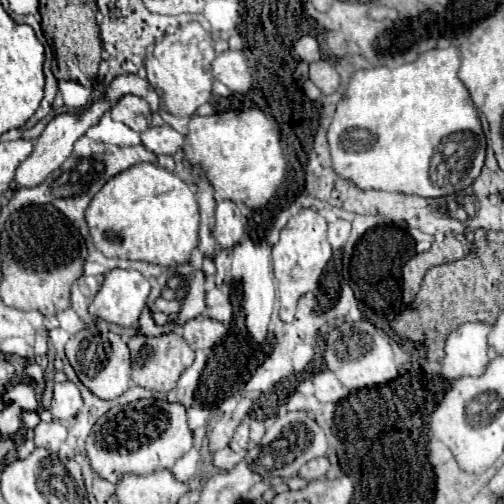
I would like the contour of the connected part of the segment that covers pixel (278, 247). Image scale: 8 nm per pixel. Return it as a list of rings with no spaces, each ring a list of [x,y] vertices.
[[[304,208],[288,220],[284,230],[280,232],[278,244],[272,246],[274,276],[280,292],[280,320],[284,322],[294,320],[296,302],[300,300],[302,294],[318,288],[320,274],[326,262],[330,260],[330,256],[332,256],[332,248],[326,240],[326,220],[314,208]]]

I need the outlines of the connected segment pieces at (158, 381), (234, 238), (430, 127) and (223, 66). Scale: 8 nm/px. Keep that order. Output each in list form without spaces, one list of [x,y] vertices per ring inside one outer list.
[[[168,332],[162,336],[136,334],[128,340],[128,348],[132,354],[132,380],[142,388],[160,390],[160,392],[172,390],[176,386],[182,370],[186,370],[194,360],[194,350],[176,332]]]
[[[222,200],[216,204],[216,228],[214,238],[220,248],[232,248],[244,238],[244,226],[240,222],[238,206],[230,200]]]
[[[450,46],[444,50],[428,50],[414,62],[398,68],[374,66],[358,70],[350,78],[328,128],[328,146],[336,176],[350,180],[360,190],[372,188],[422,198],[450,196],[470,186],[482,170],[486,138],[482,134],[480,120],[476,118],[476,108],[470,100],[470,94],[458,80],[458,68],[458,48]]]
[[[226,50],[218,54],[212,62],[212,76],[232,92],[248,92],[252,86],[252,74],[242,50]]]

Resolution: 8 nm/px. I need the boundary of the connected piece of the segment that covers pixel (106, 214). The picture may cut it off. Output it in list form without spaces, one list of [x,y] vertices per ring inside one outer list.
[[[140,162],[140,164],[132,166],[132,168],[116,174],[114,178],[110,178],[110,180],[104,184],[104,188],[92,198],[92,202],[90,202],[88,210],[86,210],[86,222],[88,222],[90,234],[92,234],[94,246],[96,246],[104,256],[108,256],[108,258],[126,258],[126,260],[132,260],[132,268],[136,268],[136,266],[134,266],[136,262],[146,262],[146,264],[152,264],[154,268],[155,264],[158,264],[158,266],[184,264],[184,262],[190,260],[190,254],[192,254],[194,246],[198,244],[198,202],[196,202],[196,196],[194,196],[192,188],[190,188],[184,180],[180,180],[174,172],[168,172],[168,170],[164,170],[164,168],[160,168],[160,166],[154,166],[154,164],[150,164],[150,162]]]

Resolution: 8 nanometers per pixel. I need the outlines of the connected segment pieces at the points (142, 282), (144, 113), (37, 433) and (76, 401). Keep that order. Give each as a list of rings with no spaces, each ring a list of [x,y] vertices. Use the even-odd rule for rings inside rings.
[[[112,270],[90,304],[90,314],[106,322],[130,328],[138,322],[150,294],[150,282],[136,270]]]
[[[128,94],[116,106],[110,108],[110,118],[130,126],[136,132],[142,132],[150,126],[152,110],[150,110],[150,104],[144,98]]]
[[[58,420],[40,422],[40,424],[34,428],[34,442],[36,442],[36,446],[48,448],[50,452],[58,452],[60,444],[62,444],[64,440],[66,440],[66,428],[64,428]]]
[[[72,382],[54,384],[54,398],[50,404],[50,412],[54,418],[60,418],[60,420],[74,418],[80,408],[82,408],[82,398],[78,388]]]

